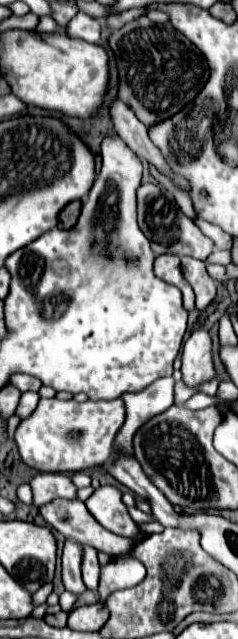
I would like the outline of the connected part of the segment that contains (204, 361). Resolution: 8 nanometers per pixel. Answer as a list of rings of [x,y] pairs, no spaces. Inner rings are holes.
[[[194,331],[181,351],[182,381],[186,385],[202,385],[216,377],[212,363],[212,341],[208,331]]]

